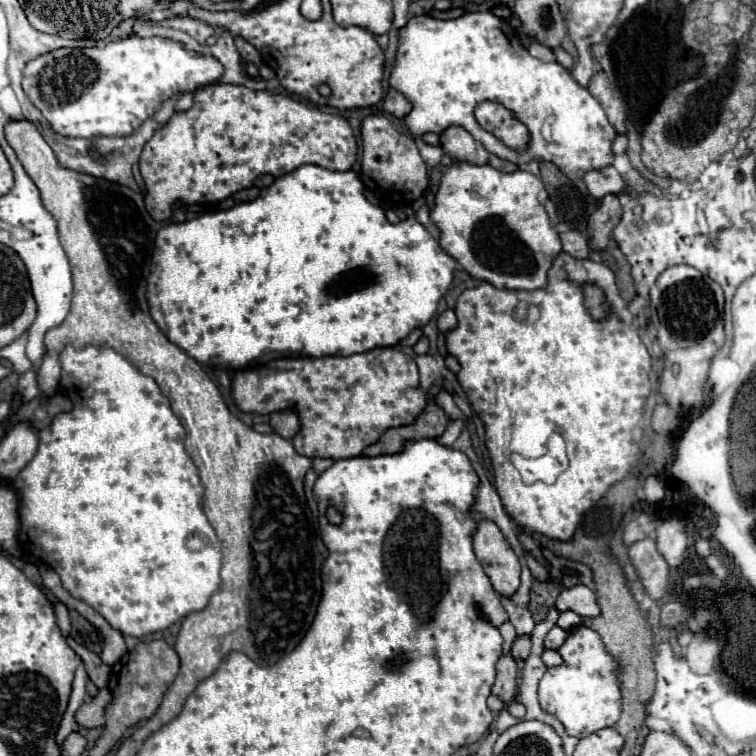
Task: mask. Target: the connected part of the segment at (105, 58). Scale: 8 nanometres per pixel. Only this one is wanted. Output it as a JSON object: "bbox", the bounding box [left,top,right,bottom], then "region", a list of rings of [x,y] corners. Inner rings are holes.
{"bbox":[23,38,223,138],"region":[[[121,38],[109,42],[105,48],[59,48],[47,52],[23,70],[23,90],[31,104],[41,110],[51,128],[69,138],[95,138],[95,136],[127,136],[145,122],[159,104],[177,92],[195,92],[197,88],[217,82],[223,66],[211,56],[197,56],[187,52],[181,44],[163,38]]]}

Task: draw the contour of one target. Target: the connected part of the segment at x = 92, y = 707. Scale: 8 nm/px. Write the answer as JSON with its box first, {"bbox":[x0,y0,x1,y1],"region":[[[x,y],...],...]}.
{"bbox":[75,688,111,728],"region":[[[103,688],[91,702],[85,702],[77,714],[75,720],[79,726],[83,728],[97,728],[103,726],[103,708],[111,702],[111,692],[107,688]]]}

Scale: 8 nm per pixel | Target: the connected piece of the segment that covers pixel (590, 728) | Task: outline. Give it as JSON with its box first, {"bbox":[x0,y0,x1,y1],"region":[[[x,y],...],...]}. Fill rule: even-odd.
{"bbox":[539,624,623,738],"region":[[[579,624],[569,630],[565,642],[557,650],[563,658],[561,666],[547,668],[539,682],[541,708],[553,714],[567,730],[569,736],[585,738],[601,728],[613,726],[623,710],[621,698],[621,666],[605,650],[601,636]]]}

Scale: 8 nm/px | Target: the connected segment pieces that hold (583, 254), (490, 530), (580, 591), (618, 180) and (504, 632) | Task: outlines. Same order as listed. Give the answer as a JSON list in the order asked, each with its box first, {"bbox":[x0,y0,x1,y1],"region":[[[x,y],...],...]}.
[{"bbox":[561,230,593,258],"region":[[[569,230],[567,234],[561,234],[561,240],[563,240],[563,250],[575,258],[589,258],[593,252],[587,236],[583,236],[577,230]]]},{"bbox":[473,518,519,596],"region":[[[487,518],[479,520],[473,546],[485,574],[501,596],[513,596],[519,588],[519,558],[511,550],[499,526]]]},{"bbox":[555,584,601,616],"region":[[[577,584],[573,588],[567,588],[559,594],[555,602],[557,610],[573,610],[579,616],[597,616],[601,610],[597,606],[597,596],[583,584]]]},{"bbox":[583,166,627,200],"region":[[[607,166],[605,170],[589,172],[589,174],[585,174],[583,180],[585,180],[585,184],[587,184],[589,194],[591,194],[595,200],[603,200],[603,196],[607,196],[607,194],[621,196],[621,194],[627,190],[625,180],[621,178],[621,174],[619,174],[613,166]]]},{"bbox":[499,622,517,654],"region":[[[505,622],[499,630],[501,630],[501,636],[503,636],[503,654],[509,654],[511,652],[511,644],[517,638],[517,632],[515,632],[511,622]]]}]

